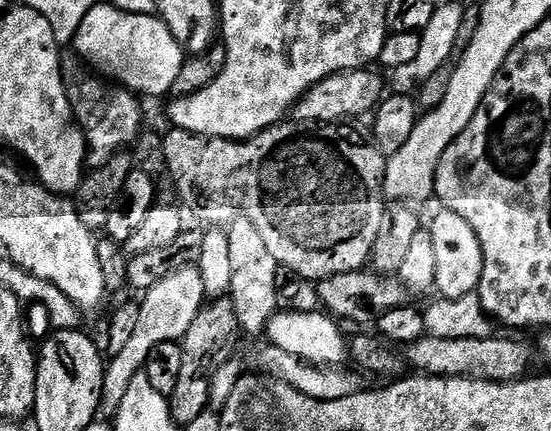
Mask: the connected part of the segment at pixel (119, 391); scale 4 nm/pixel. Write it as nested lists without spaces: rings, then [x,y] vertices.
[[[186,270],[173,272],[157,285],[146,290],[142,296],[140,316],[136,328],[132,330],[125,349],[117,356],[110,356],[103,373],[102,410],[114,413],[125,401],[129,385],[138,380],[141,372],[147,366],[147,360],[160,350],[162,343],[178,344],[189,331],[189,327],[205,306],[205,294],[202,286],[202,274],[198,270],[189,273]]]

